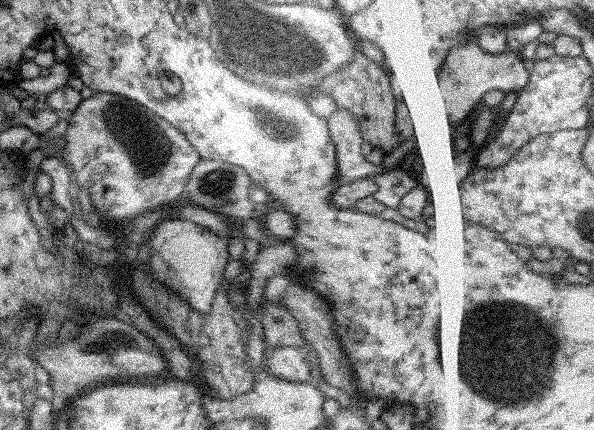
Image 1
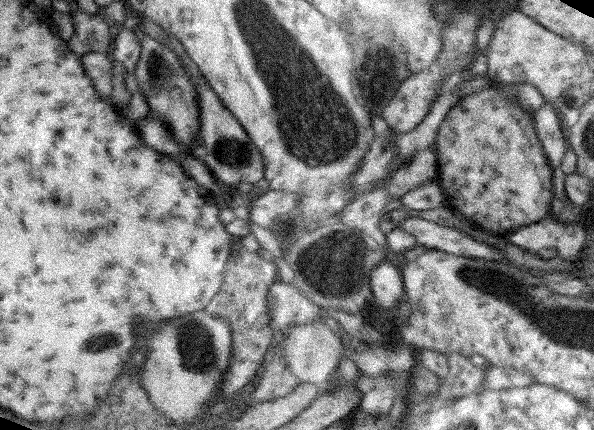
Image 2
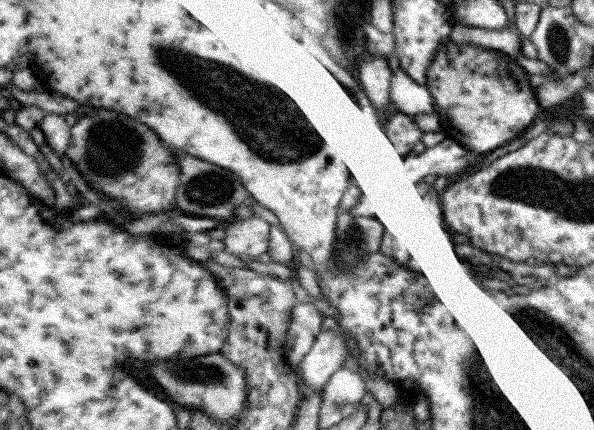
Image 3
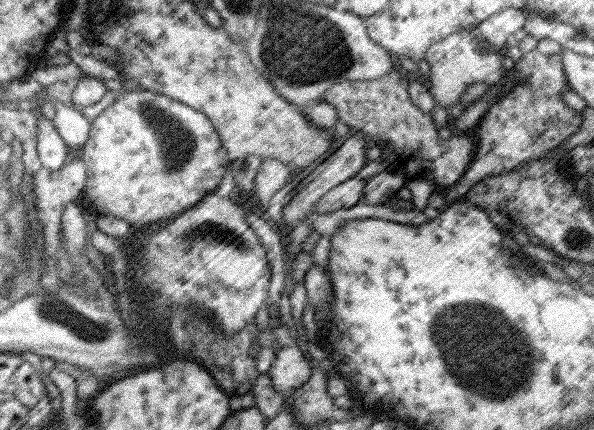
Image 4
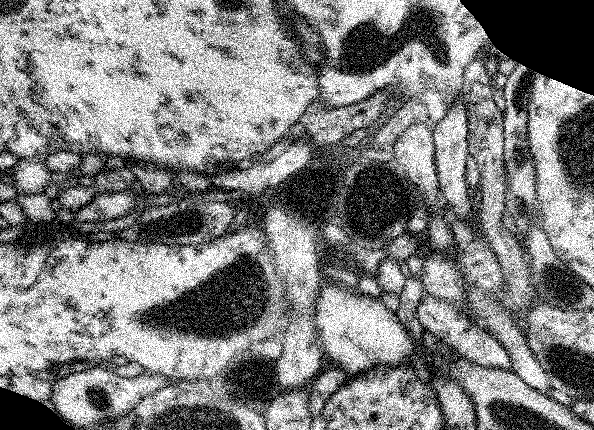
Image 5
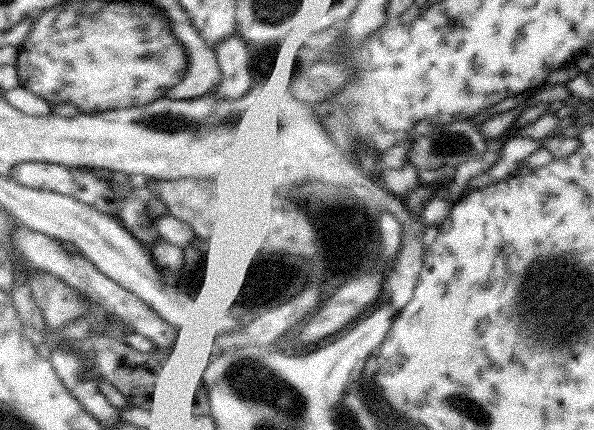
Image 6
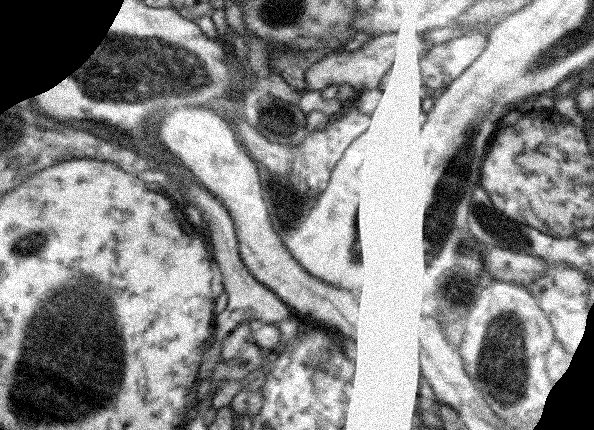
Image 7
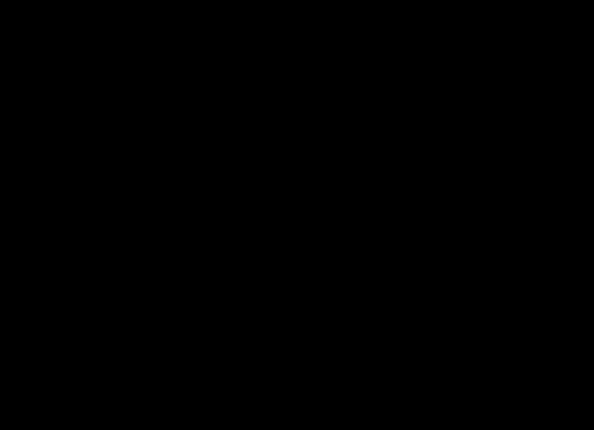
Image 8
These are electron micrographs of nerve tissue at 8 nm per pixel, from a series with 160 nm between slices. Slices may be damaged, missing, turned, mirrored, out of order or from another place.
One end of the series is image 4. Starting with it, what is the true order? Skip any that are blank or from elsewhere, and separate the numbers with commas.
4, 1, 3, 2, 5, 6, 7

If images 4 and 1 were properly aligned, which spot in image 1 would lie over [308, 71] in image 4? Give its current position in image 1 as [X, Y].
[280, 74]

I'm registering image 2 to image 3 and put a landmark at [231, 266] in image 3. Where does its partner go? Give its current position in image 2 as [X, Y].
[232, 234]

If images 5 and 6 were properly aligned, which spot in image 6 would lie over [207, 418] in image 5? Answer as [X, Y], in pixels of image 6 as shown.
[283, 1]

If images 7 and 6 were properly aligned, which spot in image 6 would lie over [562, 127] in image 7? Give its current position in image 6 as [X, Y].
[24, 53]

